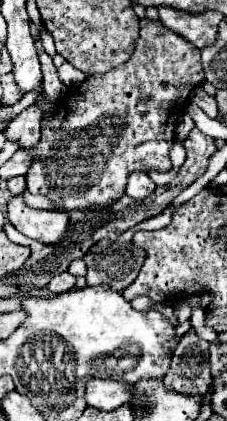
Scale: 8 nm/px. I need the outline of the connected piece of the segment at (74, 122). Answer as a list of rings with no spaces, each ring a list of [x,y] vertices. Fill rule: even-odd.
[[[141,19],[141,33],[131,59],[105,75],[91,75],[81,85],[71,87],[63,93],[57,103],[57,115],[43,123],[43,135],[37,147],[29,151],[33,155],[33,167],[25,175],[27,189],[33,195],[47,197],[55,211],[85,211],[85,209],[105,209],[119,201],[125,193],[127,177],[135,171],[159,171],[171,169],[169,149],[175,141],[175,127],[189,101],[191,91],[201,85],[203,69],[199,51],[167,27]],[[47,183],[71,183],[71,187],[49,187]]]

